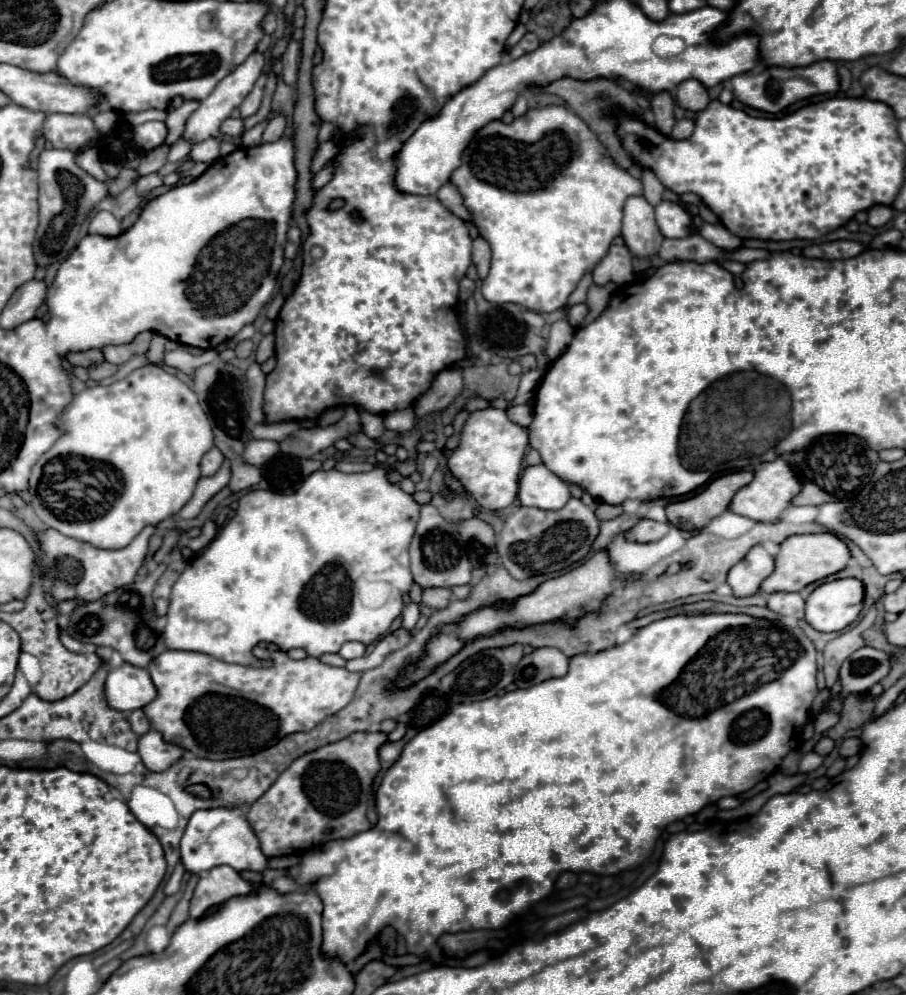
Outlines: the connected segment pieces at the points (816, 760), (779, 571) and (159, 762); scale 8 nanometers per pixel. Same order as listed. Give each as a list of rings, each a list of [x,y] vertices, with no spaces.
[[[807,752],[803,758],[801,758],[801,762],[799,762],[799,770],[801,772],[813,772],[813,770],[817,770],[821,766],[821,756],[817,756],[815,752]]]
[[[803,534],[803,536],[789,536],[775,558],[775,572],[765,578],[761,584],[761,592],[799,592],[807,584],[823,580],[839,570],[845,568],[849,560],[849,550],[845,542],[841,542],[833,534]]]
[[[151,730],[139,738],[137,754],[149,770],[161,772],[177,762],[177,758],[183,758],[185,750],[181,750],[181,746],[169,746],[169,742],[165,742],[157,730]]]

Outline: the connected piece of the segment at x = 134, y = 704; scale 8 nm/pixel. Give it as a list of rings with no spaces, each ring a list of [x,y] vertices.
[[[123,664],[117,670],[111,670],[105,682],[107,704],[115,710],[129,712],[145,708],[153,698],[157,698],[157,688],[149,678],[145,668]]]

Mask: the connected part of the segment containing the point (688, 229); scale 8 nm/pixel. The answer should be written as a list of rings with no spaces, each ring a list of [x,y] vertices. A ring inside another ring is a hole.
[[[663,200],[655,208],[655,218],[657,218],[659,230],[665,238],[687,238],[689,234],[693,234],[691,216],[677,202]]]

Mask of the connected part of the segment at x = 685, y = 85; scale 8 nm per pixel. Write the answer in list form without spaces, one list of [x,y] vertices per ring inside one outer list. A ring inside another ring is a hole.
[[[685,80],[677,86],[675,90],[677,94],[677,104],[683,110],[691,110],[691,112],[701,112],[707,108],[709,104],[709,96],[707,96],[707,88],[697,82],[697,80]]]

